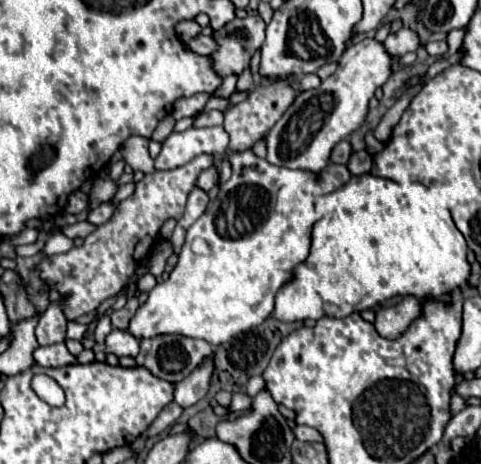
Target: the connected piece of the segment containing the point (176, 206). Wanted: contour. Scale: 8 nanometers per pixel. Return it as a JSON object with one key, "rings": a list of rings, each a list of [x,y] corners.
{"rings":[[[198,155],[182,167],[146,173],[144,179],[136,183],[134,193],[116,205],[112,219],[98,225],[80,247],[44,257],[36,265],[40,279],[48,285],[48,289],[56,289],[60,293],[62,313],[68,321],[92,313],[102,301],[116,297],[124,289],[138,265],[152,253],[162,223],[166,219],[178,221],[182,217],[188,193],[196,187],[198,175],[214,165],[214,159],[216,155]]]}

